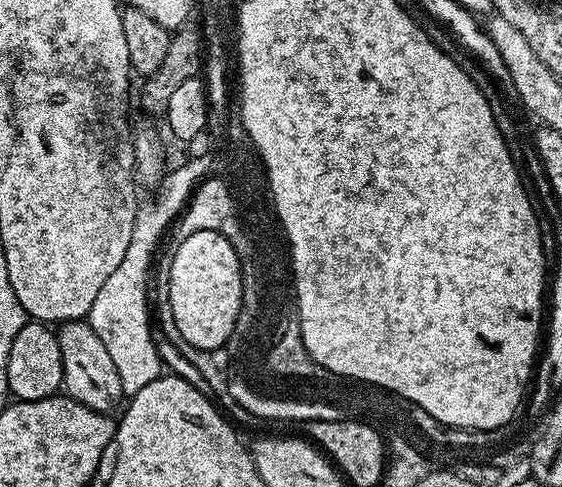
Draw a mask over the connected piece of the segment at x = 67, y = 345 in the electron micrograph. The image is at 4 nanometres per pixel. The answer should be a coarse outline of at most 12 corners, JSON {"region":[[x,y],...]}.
{"region":[[85,320],[56,334],[65,396],[104,414],[120,371]]}

